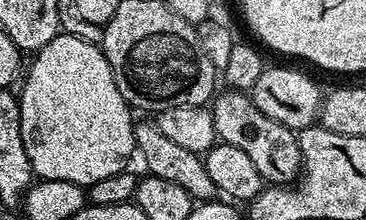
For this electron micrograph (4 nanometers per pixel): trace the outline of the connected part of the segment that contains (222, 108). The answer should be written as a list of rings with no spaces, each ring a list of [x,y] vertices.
[[[235,89],[225,92],[225,95],[217,94],[210,104],[217,140],[234,145],[234,149],[242,149],[242,153],[254,161],[254,169],[258,169],[261,179],[269,184],[291,184],[300,173],[300,140],[297,132],[266,117],[266,113],[254,105],[251,94]]]

